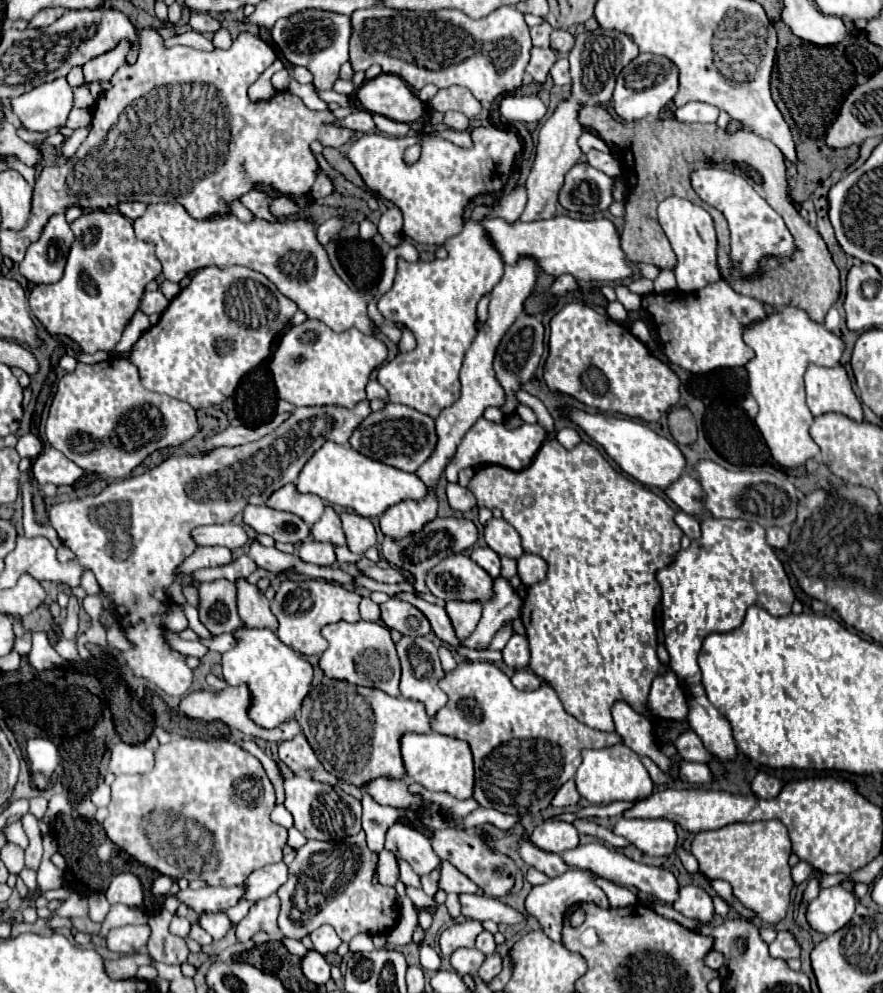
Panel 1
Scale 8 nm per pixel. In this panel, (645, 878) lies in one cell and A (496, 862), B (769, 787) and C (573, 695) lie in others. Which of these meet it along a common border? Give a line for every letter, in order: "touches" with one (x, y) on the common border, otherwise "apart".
A: apart
B: apart
C: apart

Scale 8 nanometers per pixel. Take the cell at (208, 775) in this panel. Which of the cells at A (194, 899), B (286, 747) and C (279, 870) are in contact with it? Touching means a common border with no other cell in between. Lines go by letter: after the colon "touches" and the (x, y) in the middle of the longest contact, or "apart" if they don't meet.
A: touches (225, 886)
B: apart
C: touches (260, 868)

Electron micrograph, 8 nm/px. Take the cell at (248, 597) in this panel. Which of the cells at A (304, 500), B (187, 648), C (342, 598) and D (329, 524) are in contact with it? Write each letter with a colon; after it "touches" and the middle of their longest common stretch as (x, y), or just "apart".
A: apart
B: apart
C: touches (275, 616)
D: apart

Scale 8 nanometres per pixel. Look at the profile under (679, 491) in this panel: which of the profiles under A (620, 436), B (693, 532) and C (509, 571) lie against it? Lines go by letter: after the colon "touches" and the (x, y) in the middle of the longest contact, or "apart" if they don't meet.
A: touches (673, 482)
B: touches (689, 514)
C: apart

